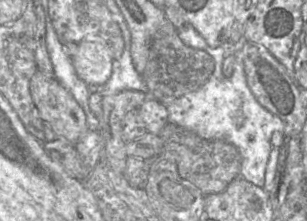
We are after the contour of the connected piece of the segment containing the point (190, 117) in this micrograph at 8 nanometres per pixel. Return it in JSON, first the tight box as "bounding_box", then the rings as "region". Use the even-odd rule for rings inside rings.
{"bounding_box":[166,25,285,187],"region":[[[191,25],[178,29],[178,35],[187,46],[208,53],[215,61],[216,70],[198,90],[166,104],[169,122],[204,139],[222,140],[234,145],[241,157],[239,176],[254,185],[263,187],[266,166],[273,148],[272,134],[284,133],[285,123],[263,108],[248,87],[241,54],[242,44],[225,42],[221,46],[210,47]],[[229,55],[235,55],[237,60],[232,75],[227,78],[222,73],[222,63]]]}

